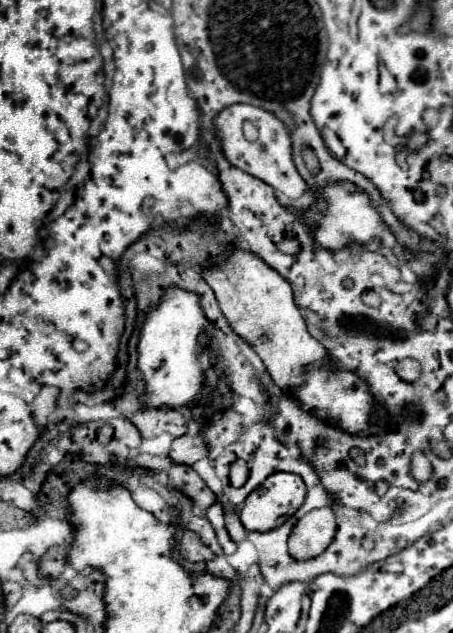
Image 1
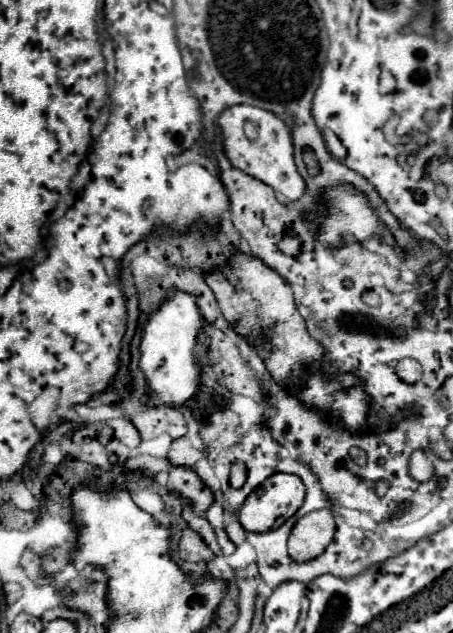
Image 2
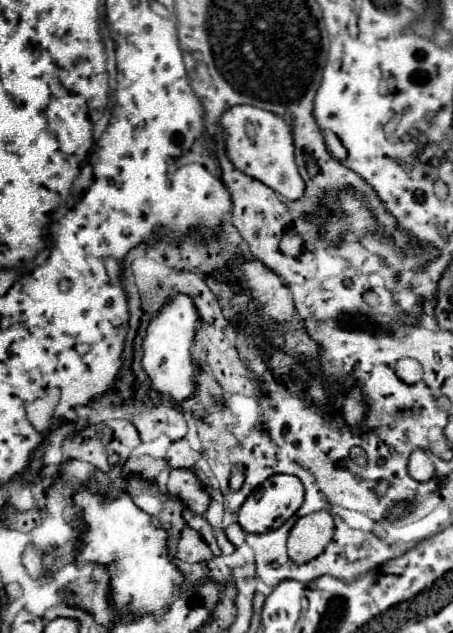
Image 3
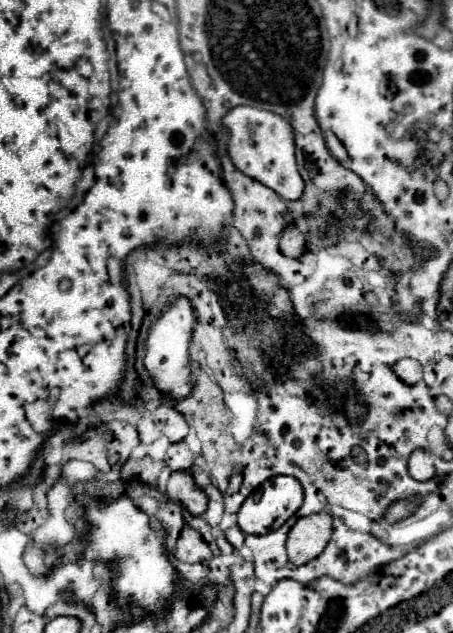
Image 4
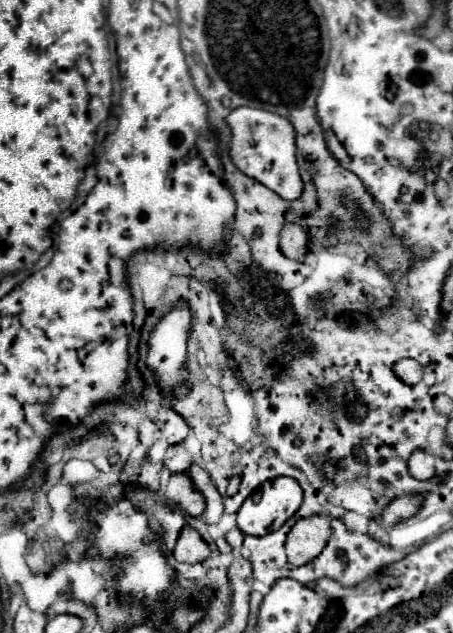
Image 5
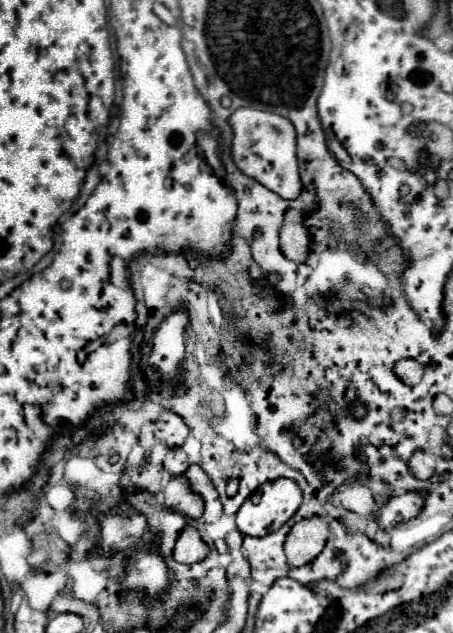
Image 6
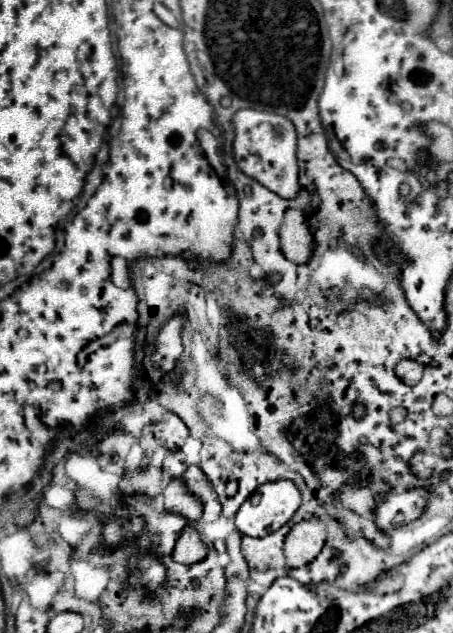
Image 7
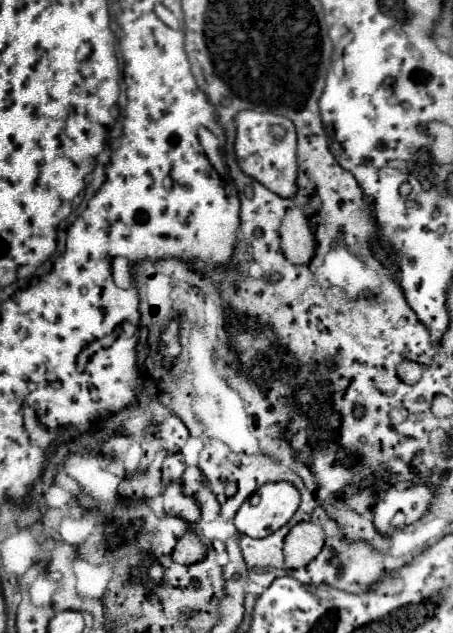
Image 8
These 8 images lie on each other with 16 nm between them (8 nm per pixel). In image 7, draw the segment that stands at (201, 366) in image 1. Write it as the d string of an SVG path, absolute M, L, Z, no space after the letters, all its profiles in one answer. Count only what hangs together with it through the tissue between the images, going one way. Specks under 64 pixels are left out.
M182 316L170 318L162 326L162 330L156 338L156 352L154 352L152 360L156 364L160 364L160 368L166 372L172 372L176 366L176 360L182 356L182 336L180 336L182 322L184 322Z

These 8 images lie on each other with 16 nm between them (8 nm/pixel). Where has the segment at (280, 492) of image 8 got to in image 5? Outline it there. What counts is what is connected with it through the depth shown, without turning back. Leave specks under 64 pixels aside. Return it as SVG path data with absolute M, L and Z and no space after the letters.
M292 478L268 480L242 504L242 508L236 514L236 524L248 536L266 536L268 532L278 530L288 518L292 518L294 512L300 508L300 504L302 504L302 490L296 480Z

